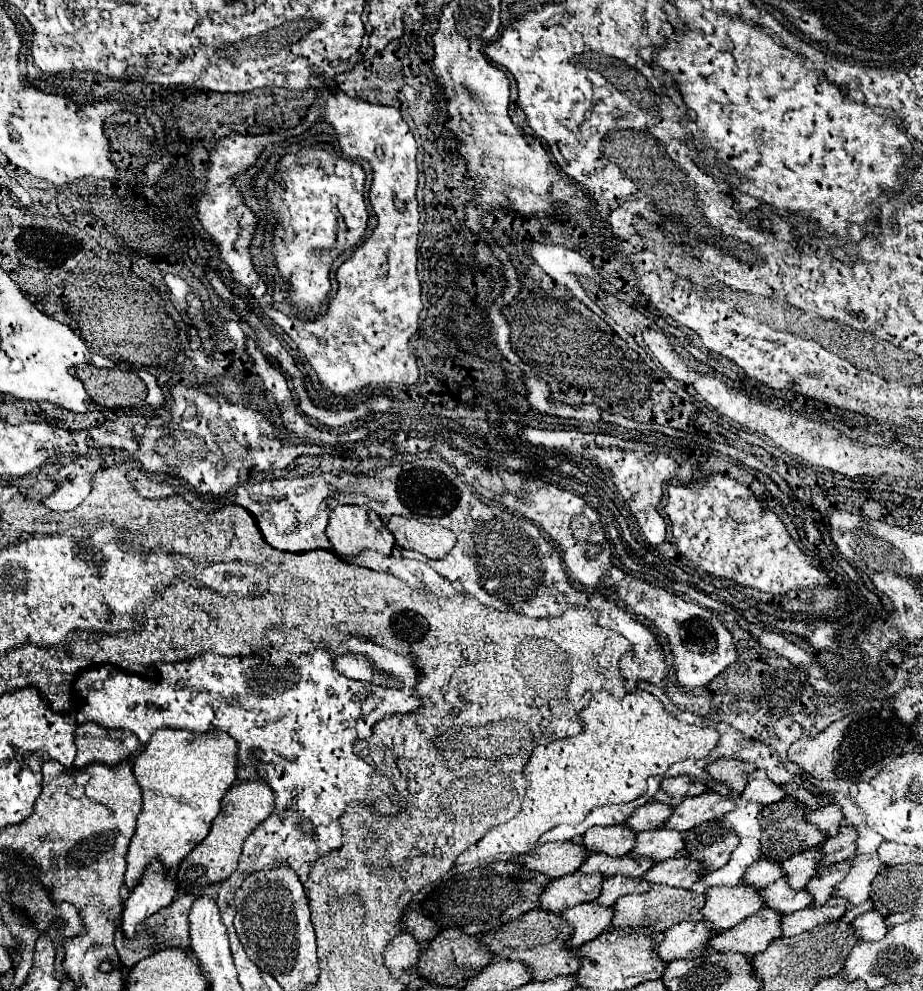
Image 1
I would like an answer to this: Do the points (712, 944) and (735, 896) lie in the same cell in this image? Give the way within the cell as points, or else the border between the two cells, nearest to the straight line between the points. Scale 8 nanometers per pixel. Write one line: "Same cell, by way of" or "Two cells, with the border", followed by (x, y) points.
Two cells, with the border (715, 932), (733, 928), (743, 919), (753, 915), (753, 913), (758, 913), (764, 906)

